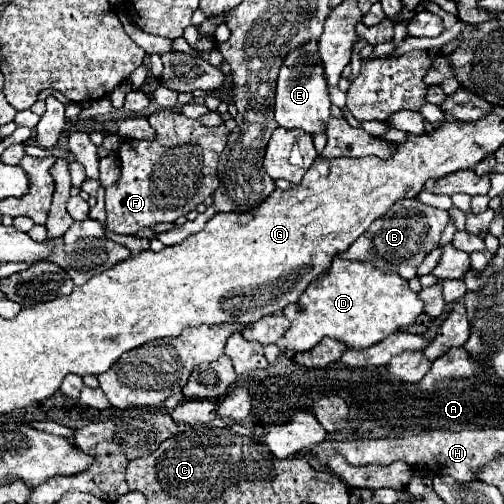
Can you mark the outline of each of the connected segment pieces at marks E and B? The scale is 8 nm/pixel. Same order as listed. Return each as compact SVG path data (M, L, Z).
M317 40L303 44L301 48L295 48L281 66L279 78L277 78L277 96L275 96L275 122L285 128L299 128L311 136L319 132L327 132L327 120L331 116L329 112L331 100L321 68L321 60L317 56Z
M417 198L397 200L391 208L391 214L385 214L367 228L351 246L341 254L341 258L355 262L369 262L381 272L395 272L405 280L417 276L417 266L423 258L439 244L441 232L447 226L449 216L445 210L425 206Z

